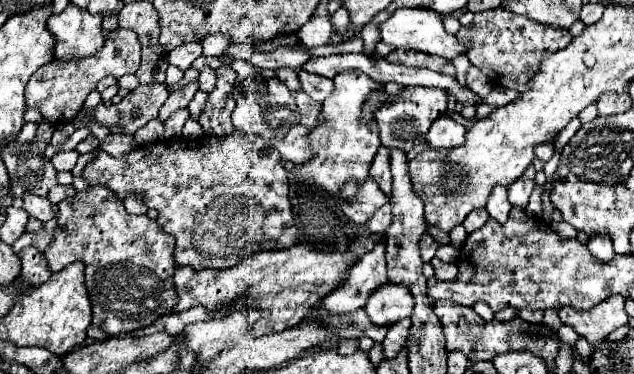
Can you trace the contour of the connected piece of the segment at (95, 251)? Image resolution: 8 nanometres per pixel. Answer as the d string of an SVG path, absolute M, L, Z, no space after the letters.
M99 185L79 191L71 199L63 199L63 203L59 203L57 207L59 215L57 215L55 239L45 249L45 257L49 261L51 271L61 271L71 261L83 261L87 265L85 285L93 305L93 325L101 327L109 337L127 335L131 331L151 325L179 301L173 285L175 237L165 233L155 219L149 219L147 215L127 213L123 201L115 197L111 189Z

